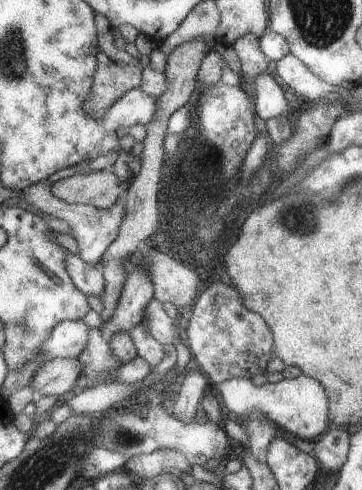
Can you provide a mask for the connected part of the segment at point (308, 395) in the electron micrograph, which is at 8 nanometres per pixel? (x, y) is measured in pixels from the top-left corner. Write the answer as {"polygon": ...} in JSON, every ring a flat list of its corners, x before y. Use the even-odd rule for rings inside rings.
{"polygon":[[303,374,296,379,283,379,279,383,267,382,260,387,254,385,250,379,230,379,216,384,213,389,218,393,230,417,245,419,248,413,256,411,266,415,279,431,288,431,307,442,317,441,332,427,324,387,316,379]]}

